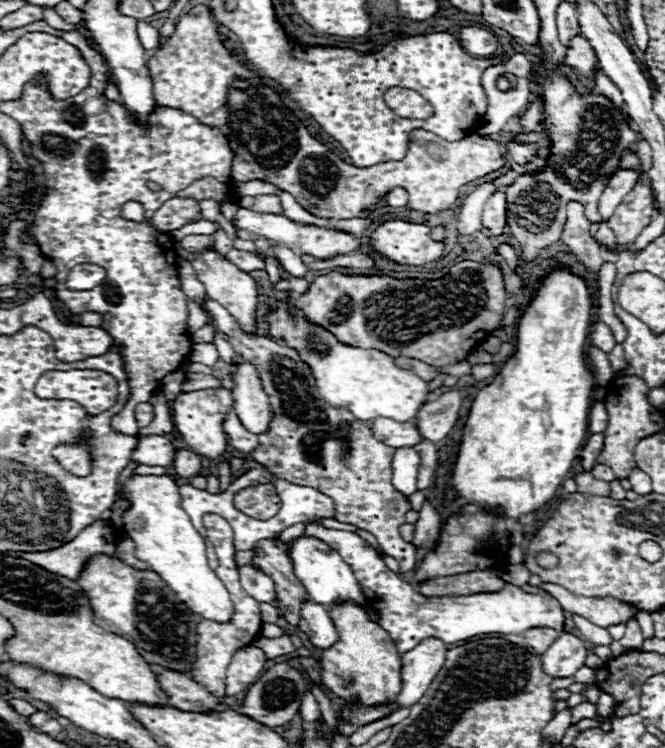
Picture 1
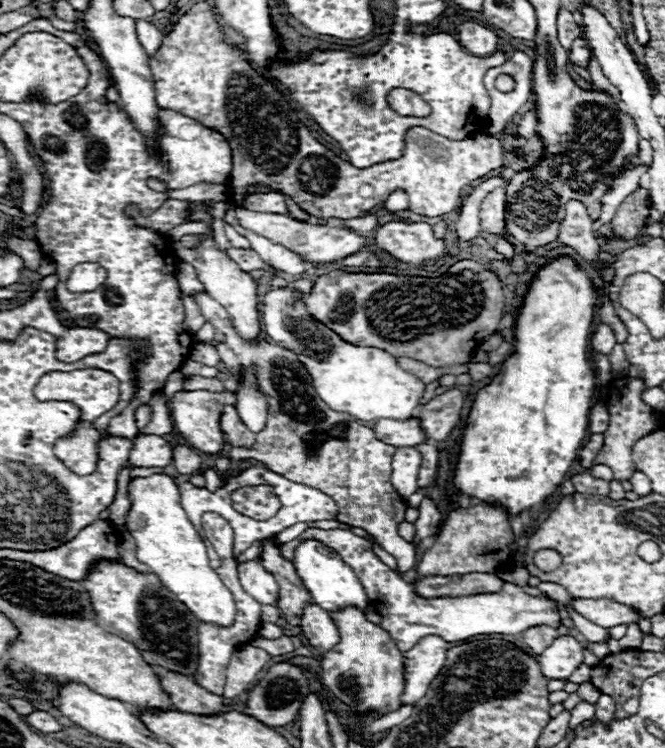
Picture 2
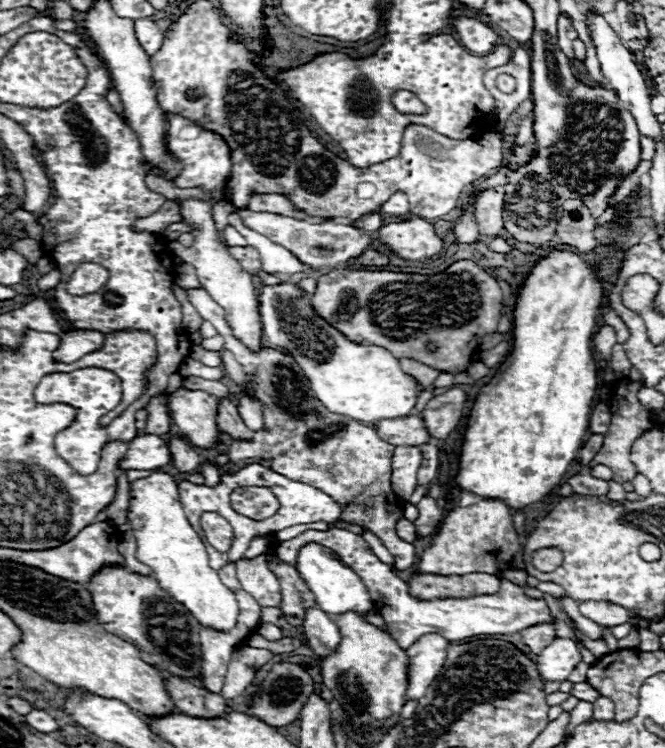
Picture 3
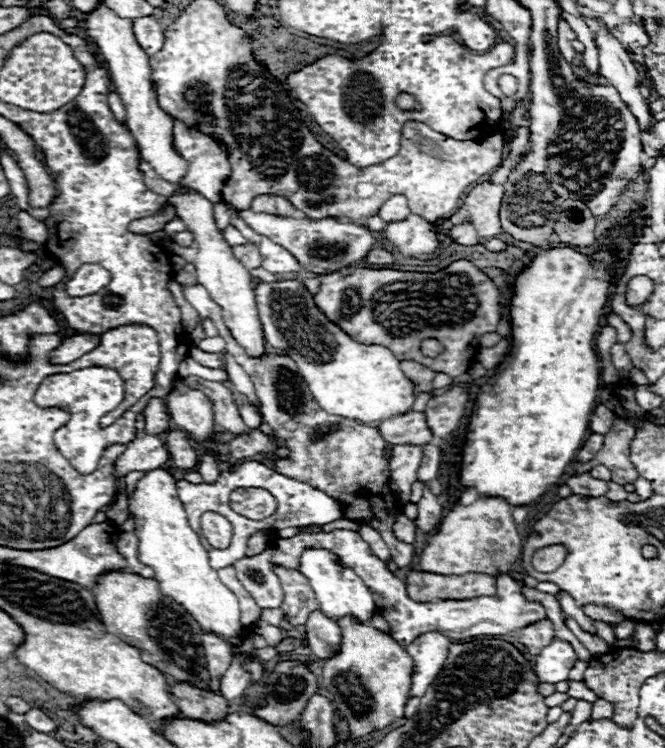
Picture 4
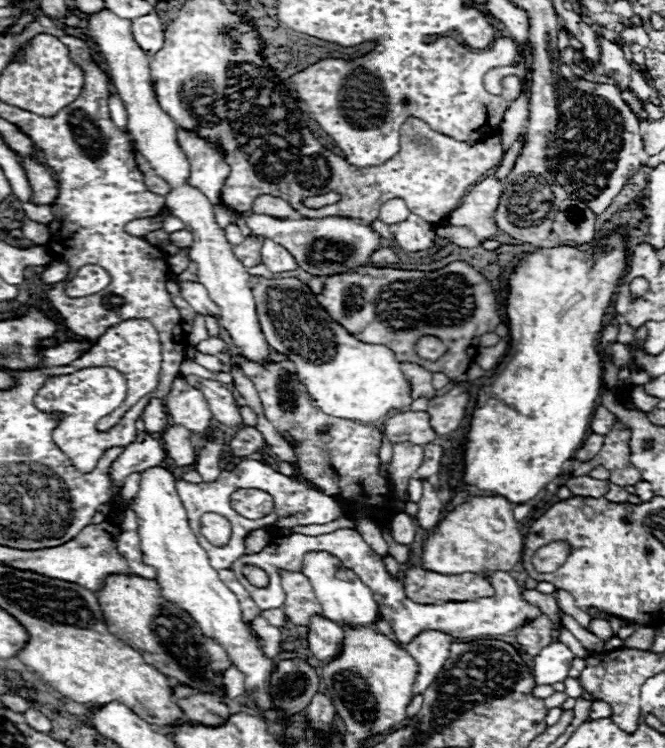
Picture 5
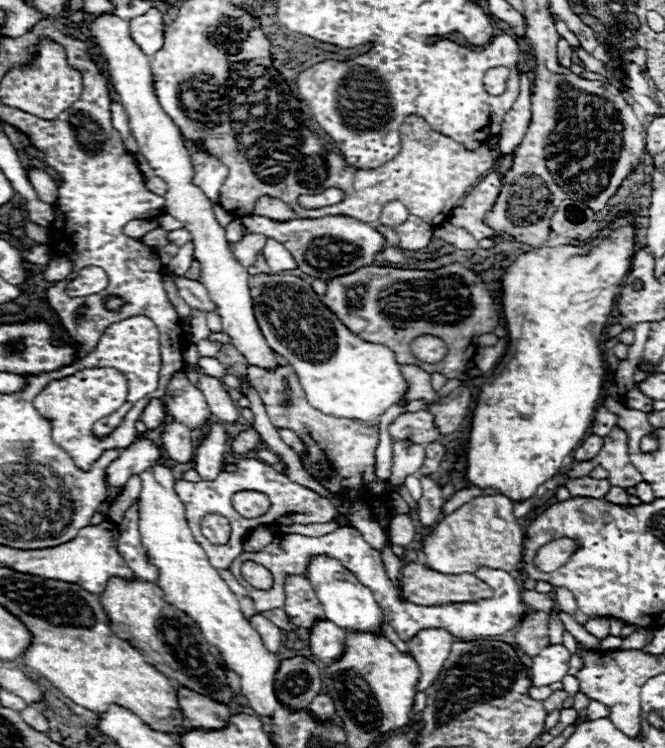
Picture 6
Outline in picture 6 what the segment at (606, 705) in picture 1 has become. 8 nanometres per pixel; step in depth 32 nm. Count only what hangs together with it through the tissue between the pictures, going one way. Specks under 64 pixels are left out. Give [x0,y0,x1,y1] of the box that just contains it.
[588,700,608,720]

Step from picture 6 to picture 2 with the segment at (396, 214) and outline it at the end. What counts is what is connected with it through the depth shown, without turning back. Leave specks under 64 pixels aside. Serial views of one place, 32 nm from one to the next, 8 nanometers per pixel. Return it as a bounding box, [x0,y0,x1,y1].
[386,190,408,210]

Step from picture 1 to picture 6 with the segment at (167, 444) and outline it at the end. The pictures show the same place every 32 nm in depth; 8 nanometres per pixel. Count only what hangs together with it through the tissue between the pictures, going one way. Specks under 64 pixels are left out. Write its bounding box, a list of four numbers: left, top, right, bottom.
[108,438,162,488]

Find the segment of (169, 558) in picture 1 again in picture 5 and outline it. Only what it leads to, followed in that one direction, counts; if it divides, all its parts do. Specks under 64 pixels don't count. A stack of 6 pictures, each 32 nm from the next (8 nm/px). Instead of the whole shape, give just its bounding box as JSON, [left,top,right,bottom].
[130,468,274,710]

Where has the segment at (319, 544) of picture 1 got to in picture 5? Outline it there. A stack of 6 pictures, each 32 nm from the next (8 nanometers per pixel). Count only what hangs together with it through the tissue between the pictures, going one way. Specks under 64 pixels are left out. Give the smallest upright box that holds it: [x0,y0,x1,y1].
[302,552,380,626]

